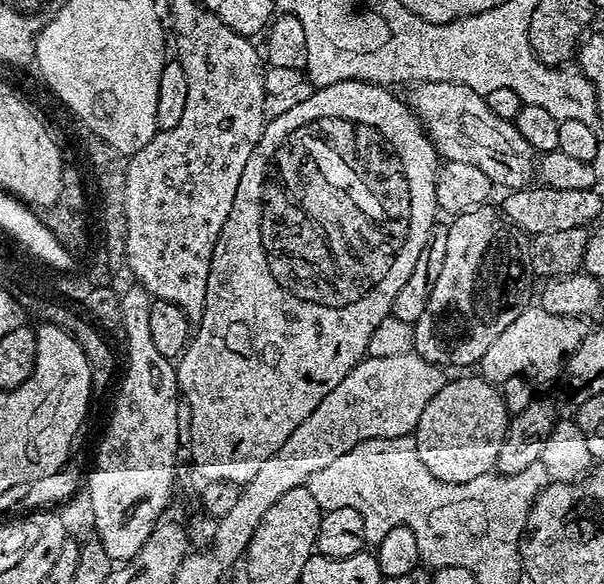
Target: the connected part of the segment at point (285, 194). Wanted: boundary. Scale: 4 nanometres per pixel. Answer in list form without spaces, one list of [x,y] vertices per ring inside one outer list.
[[[363,80],[339,82],[323,88],[316,88],[308,100],[303,100],[288,112],[283,113],[282,116],[278,116],[277,119],[270,119],[266,122],[254,152],[250,152],[250,160],[246,160],[242,180],[238,180],[238,192],[234,192],[234,204],[230,208],[230,216],[222,224],[218,244],[214,244],[214,252],[210,260],[210,276],[206,280],[204,311],[200,313],[200,321],[195,327],[194,333],[189,337],[188,346],[175,363],[176,379],[180,385],[183,401],[186,403],[186,438],[187,441],[188,438],[192,441],[192,458],[196,461],[197,468],[205,474],[203,477],[207,481],[235,482],[237,484],[248,482],[258,472],[258,468],[262,468],[262,464],[266,460],[270,460],[270,456],[274,456],[274,452],[278,452],[278,448],[282,448],[282,444],[286,444],[286,436],[290,436],[290,432],[294,432],[294,428],[298,428],[298,424],[302,424],[302,420],[306,420],[306,416],[310,416],[310,412],[314,412],[314,408],[318,408],[318,404],[322,404],[322,400],[326,396],[330,396],[330,392],[334,392],[334,388],[338,388],[338,384],[342,384],[344,377],[367,355],[370,332],[374,332],[374,328],[378,328],[378,324],[382,324],[382,320],[391,315],[392,301],[394,296],[398,296],[398,288],[402,288],[402,284],[406,284],[406,280],[410,280],[410,272],[414,272],[414,264],[418,264],[418,256],[430,236],[432,227],[437,225],[436,175],[438,173],[438,155],[436,146],[428,139],[423,126],[416,119],[409,103],[395,98],[388,90],[391,89],[375,82],[365,82]]]

